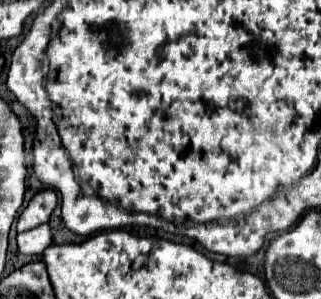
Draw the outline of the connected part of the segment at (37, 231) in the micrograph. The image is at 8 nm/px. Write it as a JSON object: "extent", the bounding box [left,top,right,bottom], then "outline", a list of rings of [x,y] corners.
{"extent":[18,224,52,256],"outline":[[[42,224],[28,232],[18,234],[18,250],[26,256],[42,256],[42,252],[52,244],[50,226]]]}

